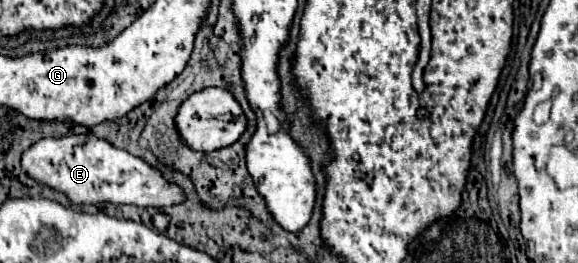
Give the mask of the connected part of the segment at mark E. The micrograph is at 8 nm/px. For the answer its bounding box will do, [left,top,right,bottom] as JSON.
[22,135,184,207]

